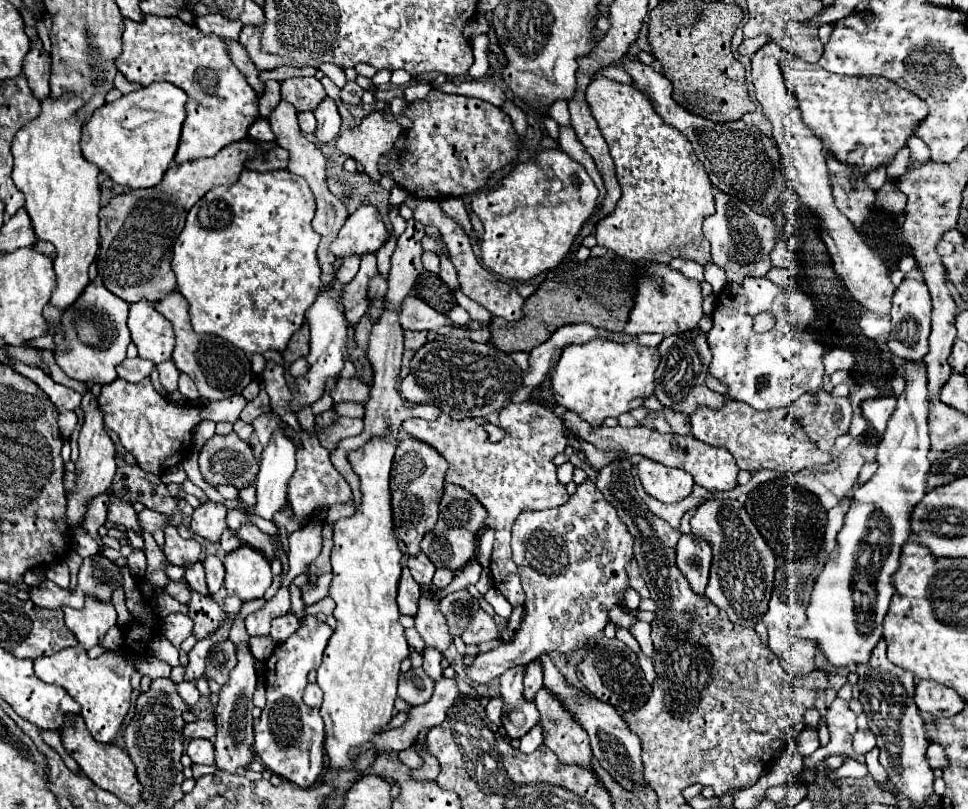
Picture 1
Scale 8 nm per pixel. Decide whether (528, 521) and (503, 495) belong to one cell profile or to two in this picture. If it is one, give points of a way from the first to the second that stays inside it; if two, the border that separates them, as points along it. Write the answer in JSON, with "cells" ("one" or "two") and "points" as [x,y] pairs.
{"cells":"two","points":[[512,557],[510,545],[512,527],[517,518],[523,512],[529,510],[541,511],[564,504]]}

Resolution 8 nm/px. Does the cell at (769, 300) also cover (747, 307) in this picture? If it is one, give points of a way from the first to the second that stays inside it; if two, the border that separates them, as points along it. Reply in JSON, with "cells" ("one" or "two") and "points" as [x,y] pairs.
{"cells":"one","points":[[758,302]]}

